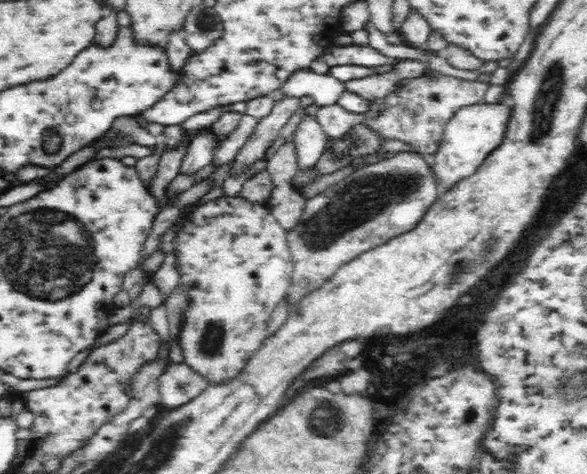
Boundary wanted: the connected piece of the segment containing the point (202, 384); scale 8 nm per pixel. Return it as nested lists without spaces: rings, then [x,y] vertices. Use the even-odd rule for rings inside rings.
[[[186,363],[172,365],[166,373],[162,373],[159,381],[163,405],[169,409],[192,402],[209,385]]]

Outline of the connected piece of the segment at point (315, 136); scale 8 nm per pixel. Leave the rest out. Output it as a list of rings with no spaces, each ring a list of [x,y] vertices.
[[[302,117],[301,122],[293,132],[292,142],[296,151],[296,168],[306,171],[321,157],[322,148],[325,146],[323,128],[317,119]]]

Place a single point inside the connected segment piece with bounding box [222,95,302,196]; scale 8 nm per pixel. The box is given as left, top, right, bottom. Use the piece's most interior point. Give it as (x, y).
(248, 162)

